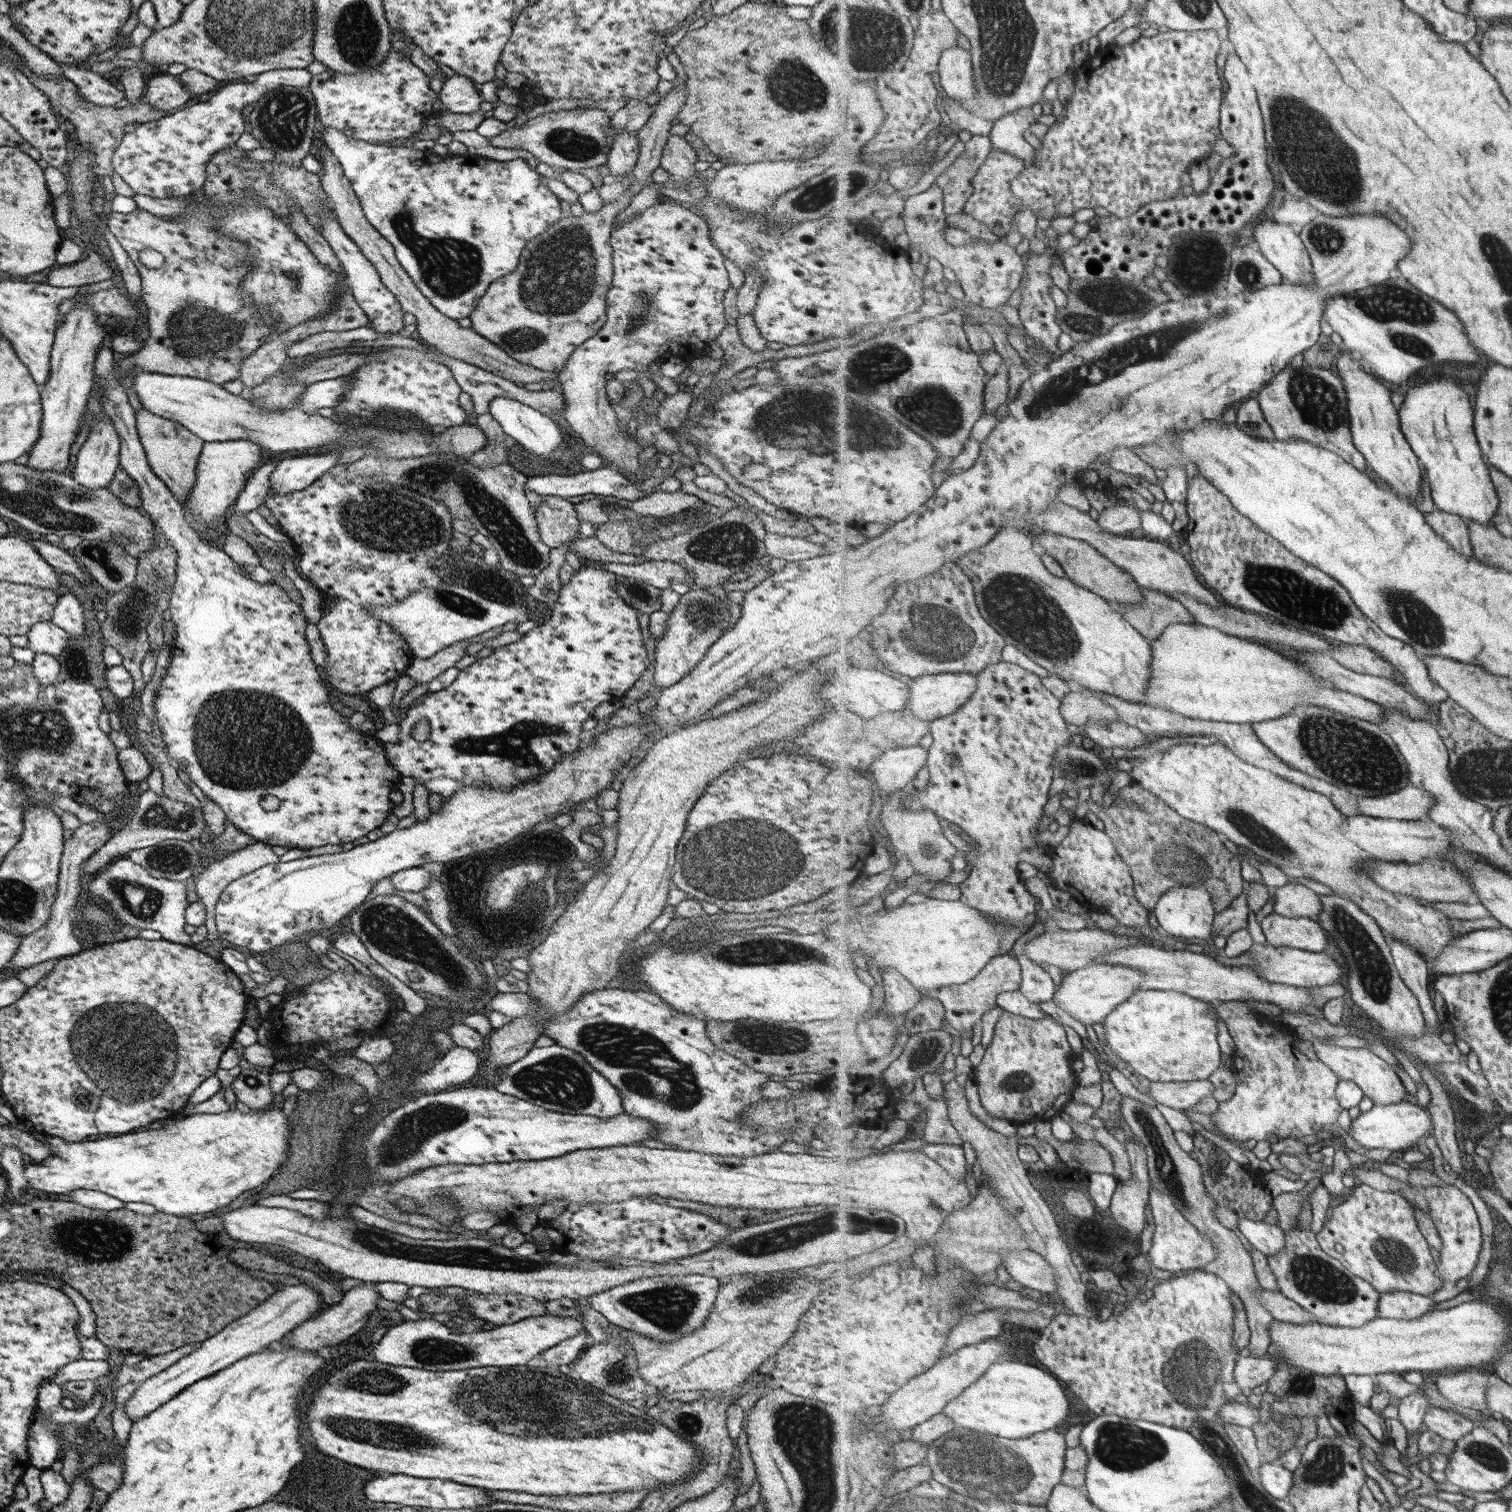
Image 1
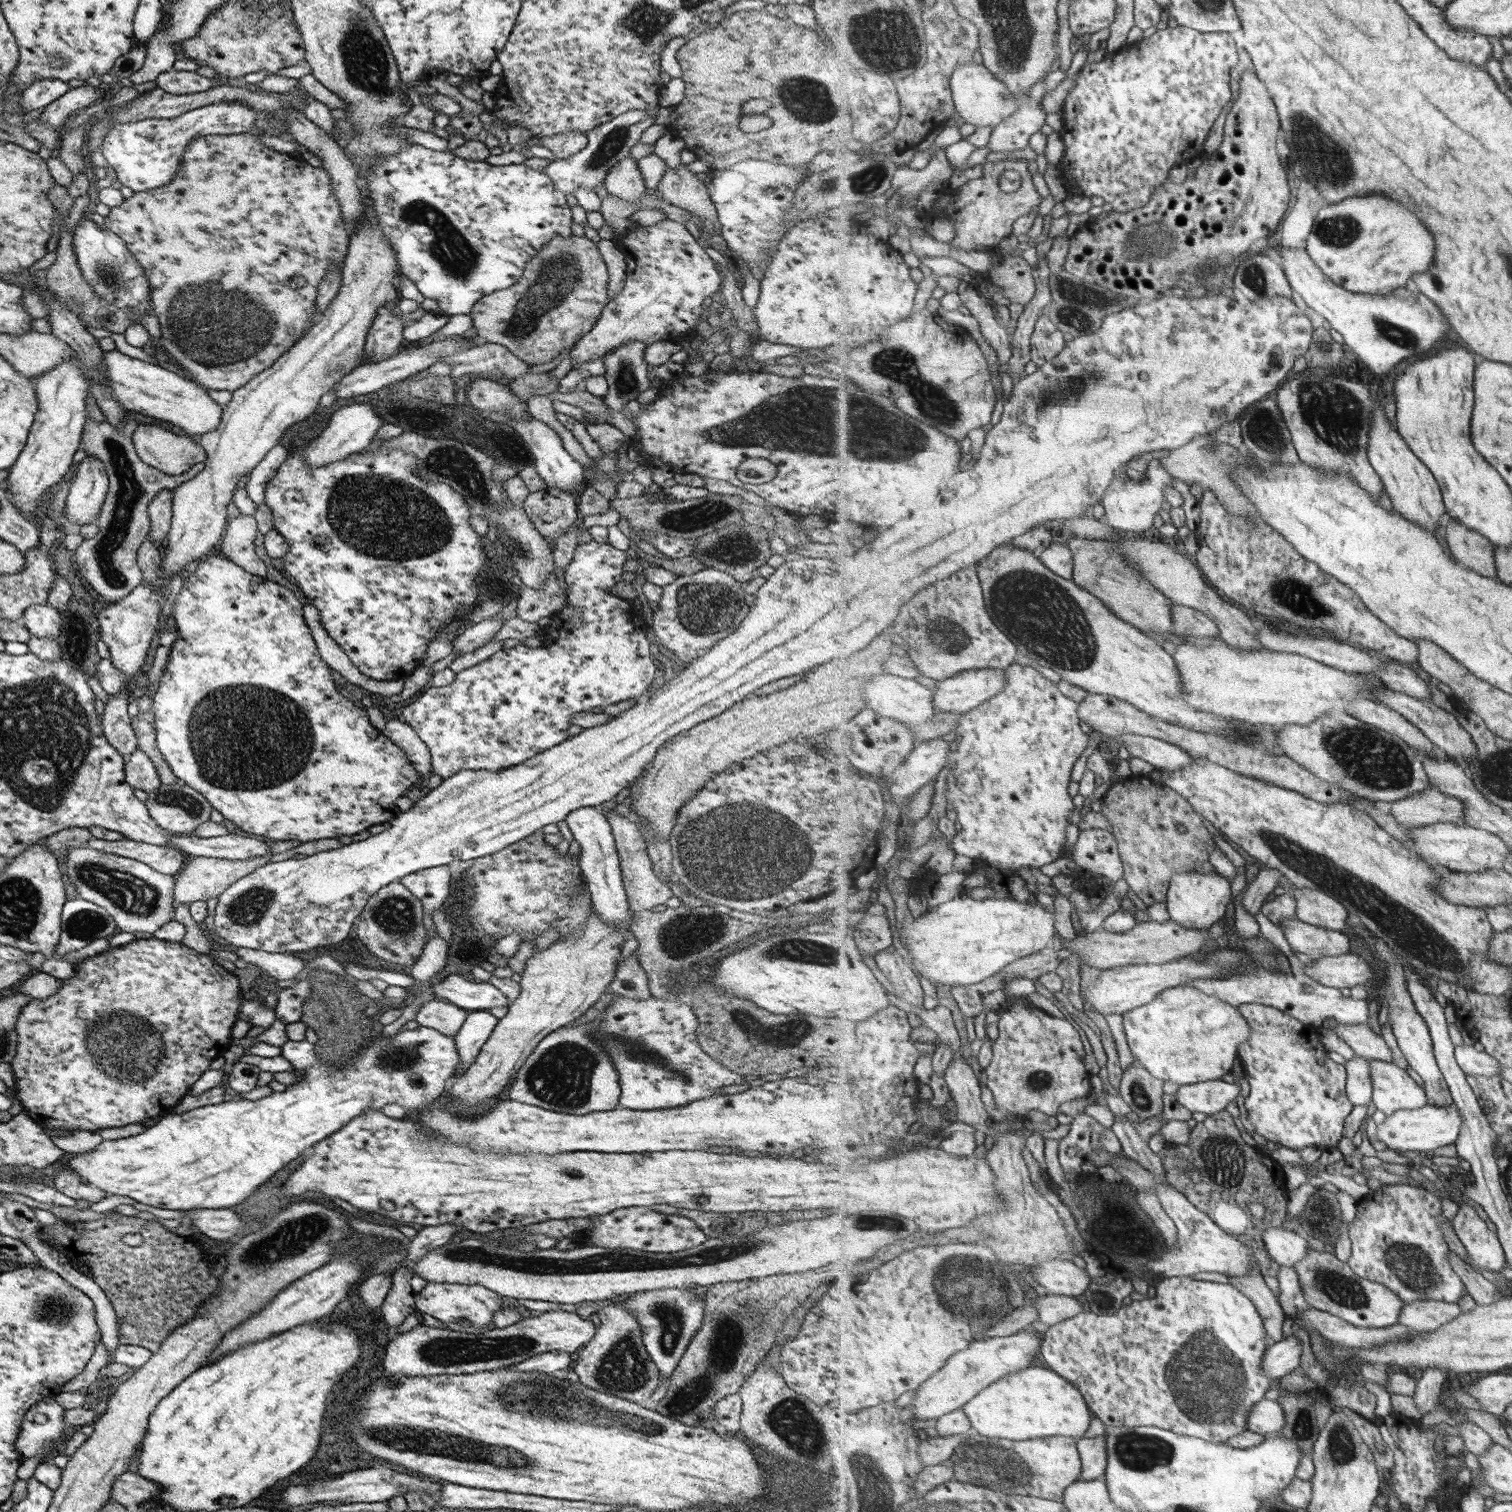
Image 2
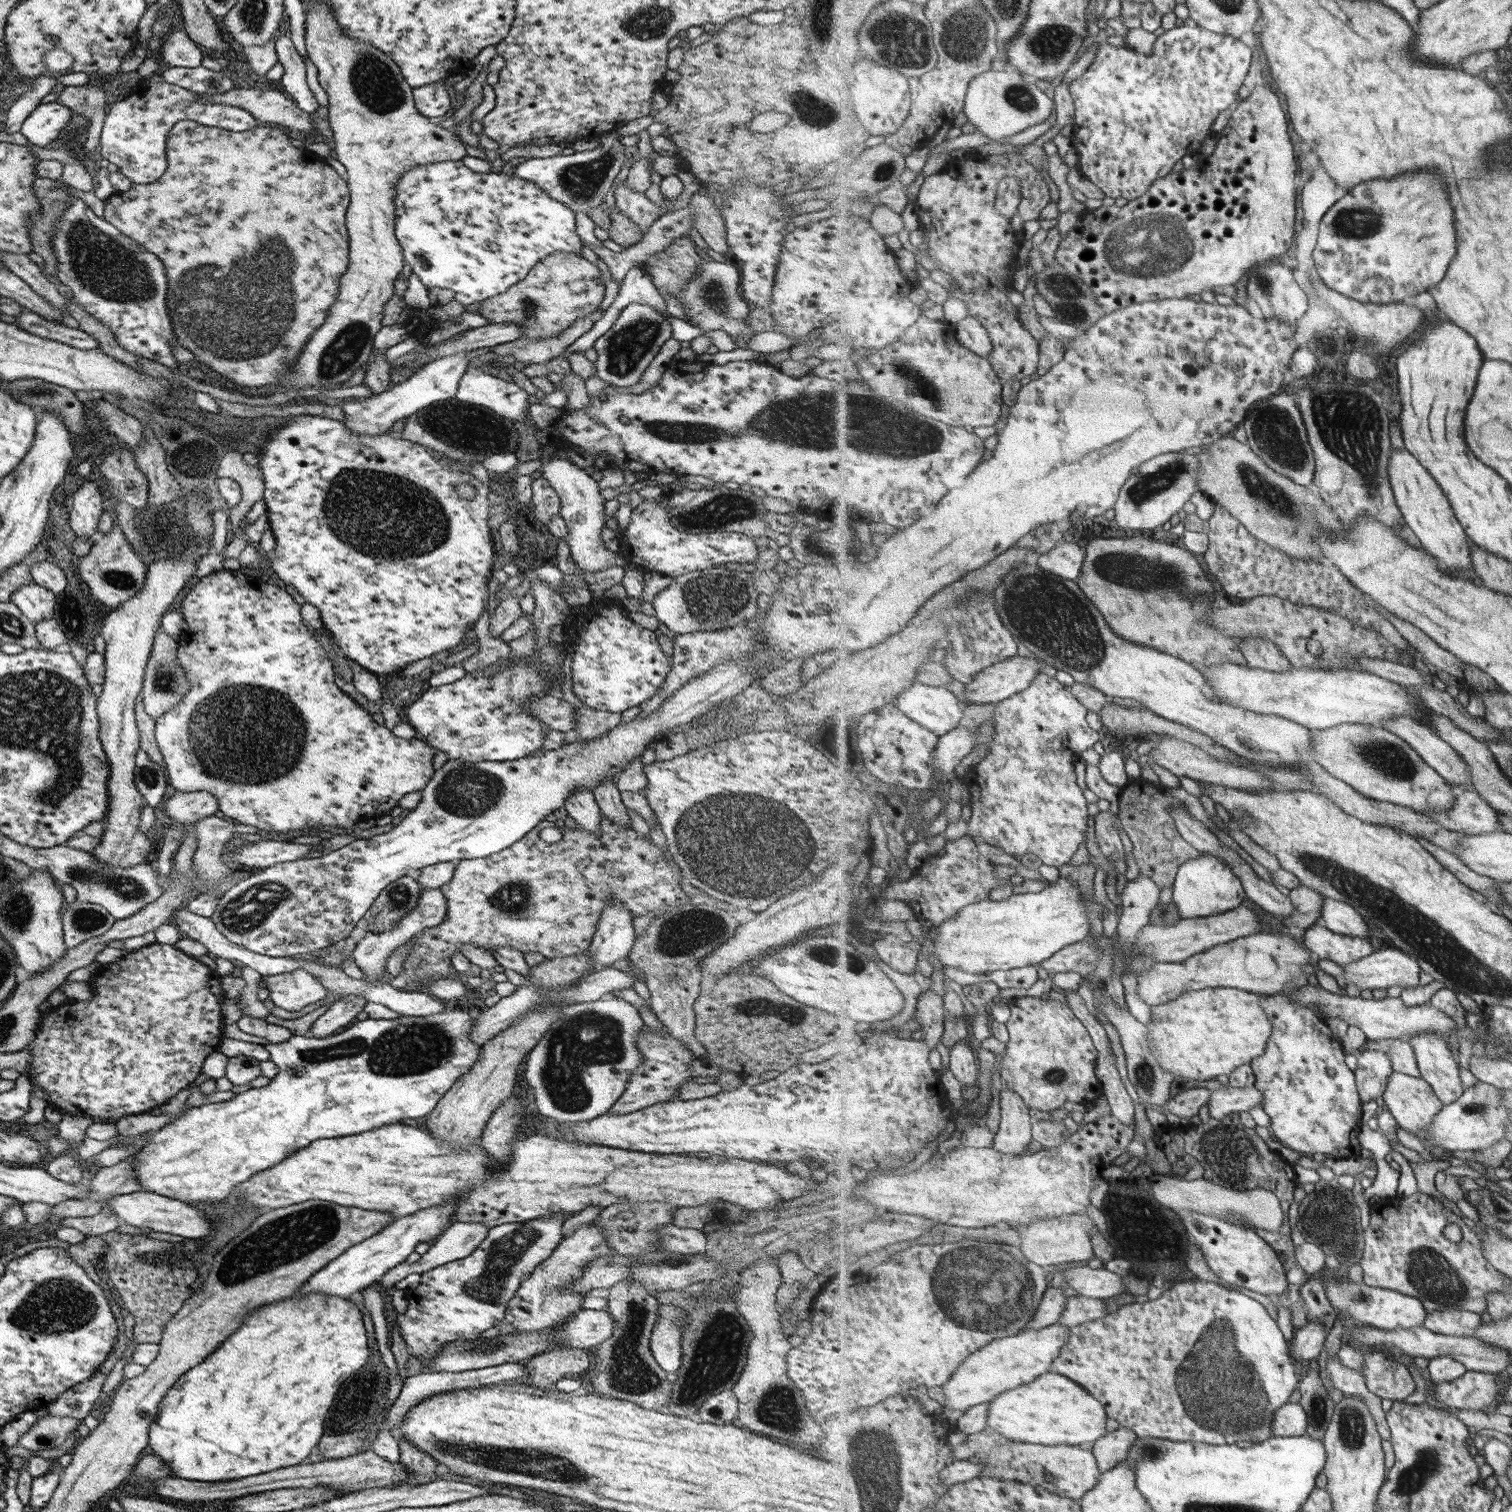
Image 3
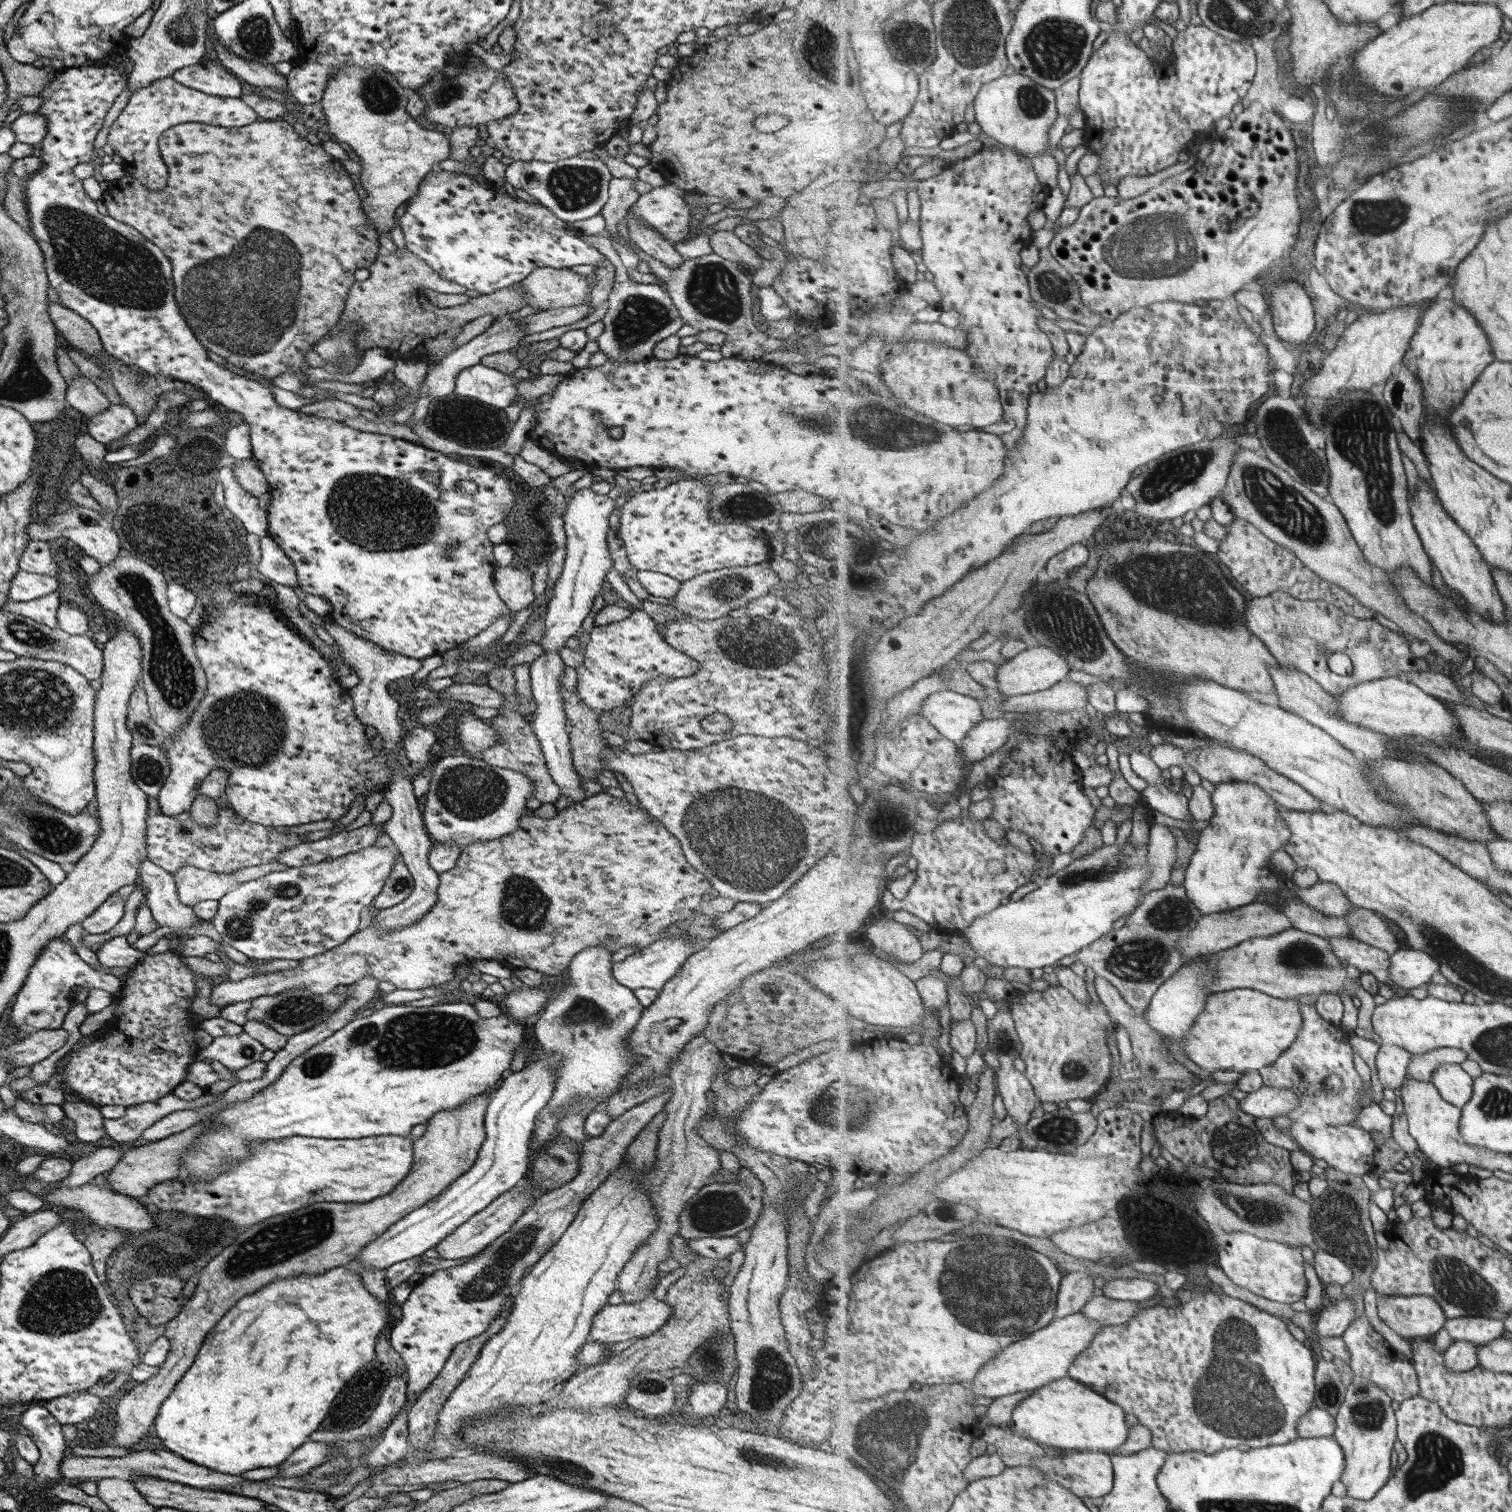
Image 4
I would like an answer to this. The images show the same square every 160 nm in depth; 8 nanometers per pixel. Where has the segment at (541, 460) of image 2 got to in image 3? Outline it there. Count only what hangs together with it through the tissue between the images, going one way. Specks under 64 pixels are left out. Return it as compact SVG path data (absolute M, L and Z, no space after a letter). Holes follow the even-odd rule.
M551 457L549 461L543 462L536 475L543 477L543 480L553 488L559 498L559 515L567 527L567 536L565 536L564 542L567 543L571 561L579 568L579 572L583 570L581 574L594 572L602 575L608 568L626 568L625 563L627 562L622 556L615 556L615 553L607 550L601 544L600 533L601 529L604 528L603 520L605 517L605 512L603 512L604 500L599 495L597 484L590 475L587 475L583 469L567 461L567 459L559 457Z

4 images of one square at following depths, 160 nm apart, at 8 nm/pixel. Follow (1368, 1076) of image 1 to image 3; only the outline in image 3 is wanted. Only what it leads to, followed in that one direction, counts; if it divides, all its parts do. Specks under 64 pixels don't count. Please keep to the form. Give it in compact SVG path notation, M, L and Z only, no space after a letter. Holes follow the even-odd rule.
M1397 1071L1390 1076L1383 1104L1397 1124L1411 1134L1428 1130L1445 1106L1428 1080Z

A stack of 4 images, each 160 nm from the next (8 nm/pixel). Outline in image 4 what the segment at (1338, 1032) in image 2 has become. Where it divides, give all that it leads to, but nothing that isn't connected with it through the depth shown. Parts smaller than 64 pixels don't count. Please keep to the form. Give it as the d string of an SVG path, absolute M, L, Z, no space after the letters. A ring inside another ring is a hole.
M1441 1048L1425 1054L1414 1054L1408 1068L1408 1074L1413 1079L1423 1082L1432 1082L1435 1071L1442 1064L1463 1064L1468 1059L1468 1054L1457 1048Z

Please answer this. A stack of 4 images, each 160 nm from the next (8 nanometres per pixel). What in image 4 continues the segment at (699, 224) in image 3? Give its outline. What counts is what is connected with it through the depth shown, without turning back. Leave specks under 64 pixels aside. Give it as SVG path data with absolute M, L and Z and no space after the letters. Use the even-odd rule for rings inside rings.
M713 231L708 236L708 243L712 248L712 253L725 260L751 271L761 268L762 258L751 247L743 243L735 231Z

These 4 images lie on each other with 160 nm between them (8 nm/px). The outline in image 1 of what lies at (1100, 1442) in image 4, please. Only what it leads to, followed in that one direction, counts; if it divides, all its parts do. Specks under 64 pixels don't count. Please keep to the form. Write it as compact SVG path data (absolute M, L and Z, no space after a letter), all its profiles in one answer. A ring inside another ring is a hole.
M998 1362L985 1372L985 1378L980 1378L972 1384L959 1398L952 1400L944 1408L947 1416L955 1420L957 1427L969 1428L975 1434L985 1432L985 1440L1020 1439L1029 1437L1031 1434L1045 1432L1046 1430L1063 1430L1063 1422L1067 1422L1071 1414L1071 1404L1067 1395L1070 1393L1061 1380L1047 1369L1037 1368L1031 1364L1021 1364L1021 1362Z

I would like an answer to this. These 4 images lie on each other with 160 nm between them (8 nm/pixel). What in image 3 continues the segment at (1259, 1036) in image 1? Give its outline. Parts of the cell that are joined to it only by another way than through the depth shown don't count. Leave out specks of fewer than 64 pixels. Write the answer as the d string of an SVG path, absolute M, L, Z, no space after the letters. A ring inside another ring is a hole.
M1271 995L1265 1001L1263 1010L1272 1020L1273 1033L1263 1056L1253 1059L1251 1064L1255 1074L1255 1086L1264 1092L1261 1107L1271 1119L1270 1134L1279 1143L1298 1153L1312 1156L1326 1154L1330 1158L1355 1158L1361 1154L1362 1144L1359 1124L1363 1108L1356 1072L1345 1062L1345 1052L1340 1038L1327 1026L1311 1008L1299 1006L1289 997Z

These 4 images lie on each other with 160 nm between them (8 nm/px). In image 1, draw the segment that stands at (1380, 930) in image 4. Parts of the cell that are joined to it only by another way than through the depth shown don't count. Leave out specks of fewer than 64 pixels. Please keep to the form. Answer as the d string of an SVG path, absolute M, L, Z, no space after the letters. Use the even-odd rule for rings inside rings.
M1301 882L1275 889L1275 897L1273 912L1286 917L1309 917L1317 921L1325 910L1322 896Z

